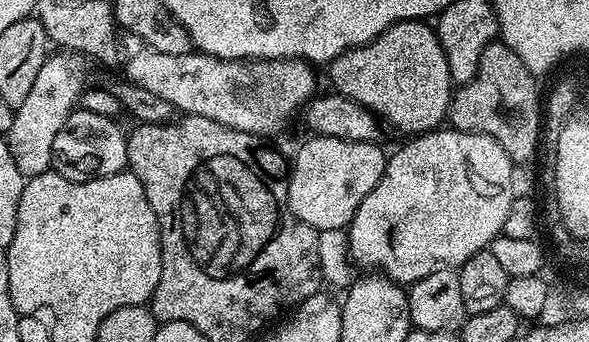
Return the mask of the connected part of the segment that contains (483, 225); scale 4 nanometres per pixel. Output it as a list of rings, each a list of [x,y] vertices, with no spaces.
[[[451,126],[445,127],[443,130],[417,134],[403,142],[405,144],[393,156],[391,153],[385,159],[384,173],[378,186],[374,186],[374,190],[370,190],[370,194],[366,194],[366,198],[362,198],[362,206],[358,206],[351,225],[347,229],[347,234],[349,238],[348,254],[353,265],[360,267],[361,264],[364,270],[382,270],[383,275],[387,276],[393,284],[410,286],[414,282],[426,278],[426,274],[434,274],[434,270],[439,268],[459,269],[472,255],[485,251],[492,241],[503,233],[506,214],[514,199],[514,191],[512,192],[514,162],[506,154],[506,150],[502,150],[502,146],[498,146],[498,142],[494,142],[494,138],[477,132],[458,132]]]

